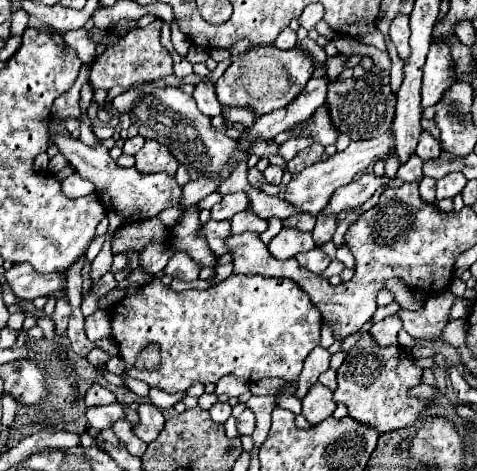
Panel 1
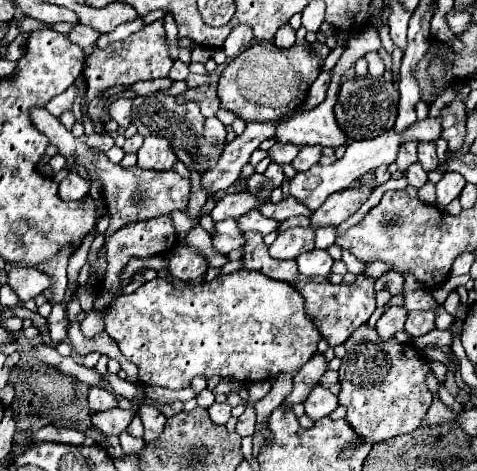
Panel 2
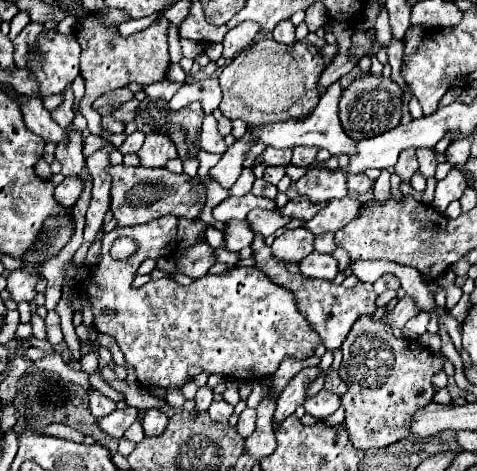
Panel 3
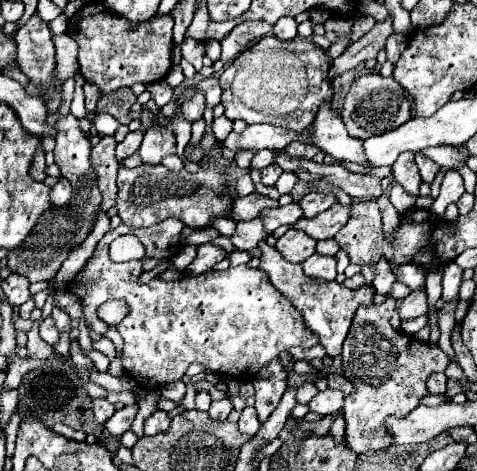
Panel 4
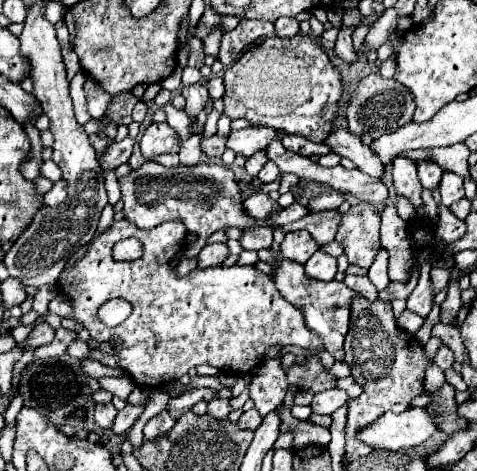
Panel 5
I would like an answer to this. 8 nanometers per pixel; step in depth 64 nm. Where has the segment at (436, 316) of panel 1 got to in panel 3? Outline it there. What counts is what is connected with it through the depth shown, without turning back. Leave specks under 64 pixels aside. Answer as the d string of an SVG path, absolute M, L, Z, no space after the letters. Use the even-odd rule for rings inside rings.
M418 312L412 320L408 320L406 330L408 330L410 334L414 334L414 336L420 336L420 334L426 332L428 322L430 322L430 312Z

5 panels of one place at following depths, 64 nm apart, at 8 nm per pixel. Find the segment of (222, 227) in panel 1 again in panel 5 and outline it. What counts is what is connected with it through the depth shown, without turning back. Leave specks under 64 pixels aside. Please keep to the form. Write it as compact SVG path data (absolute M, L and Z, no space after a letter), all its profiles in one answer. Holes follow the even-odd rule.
M248 228L248 232L242 232L240 246L244 250L262 250L270 248L272 244L272 230L274 228Z

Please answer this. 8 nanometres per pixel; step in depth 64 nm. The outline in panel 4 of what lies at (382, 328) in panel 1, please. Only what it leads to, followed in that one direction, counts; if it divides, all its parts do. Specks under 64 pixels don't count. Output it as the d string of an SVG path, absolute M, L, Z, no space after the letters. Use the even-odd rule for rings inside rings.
M410 292L410 294L400 302L400 308L398 308L400 320L410 320L410 318L416 318L416 316L426 314L426 312L428 312L426 292Z

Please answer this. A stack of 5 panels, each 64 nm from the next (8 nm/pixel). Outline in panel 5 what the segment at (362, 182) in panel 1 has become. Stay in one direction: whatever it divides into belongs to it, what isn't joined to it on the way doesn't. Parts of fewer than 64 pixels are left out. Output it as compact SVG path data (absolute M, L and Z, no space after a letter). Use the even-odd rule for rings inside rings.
M324 210L324 212L308 214L308 216L300 218L298 222L290 222L290 224L282 226L282 230L284 232L306 230L306 232L312 234L312 238L318 244L326 244L326 242L332 242L334 240L340 222L342 222L342 214L338 210Z

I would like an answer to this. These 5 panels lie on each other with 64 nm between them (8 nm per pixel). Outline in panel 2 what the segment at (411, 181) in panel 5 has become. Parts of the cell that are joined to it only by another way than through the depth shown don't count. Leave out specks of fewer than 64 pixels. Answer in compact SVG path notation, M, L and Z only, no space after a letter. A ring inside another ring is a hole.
M408 142L408 144L402 144L400 150L398 150L398 158L396 158L396 164L398 164L398 170L404 172L410 164L414 164L418 160L416 156L416 142Z

